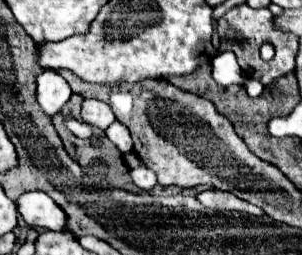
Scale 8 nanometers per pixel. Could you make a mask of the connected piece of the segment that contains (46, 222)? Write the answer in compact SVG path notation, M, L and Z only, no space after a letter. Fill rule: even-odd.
M42 191L23 194L16 200L17 211L23 215L27 225L43 227L51 231L67 231L65 211Z

